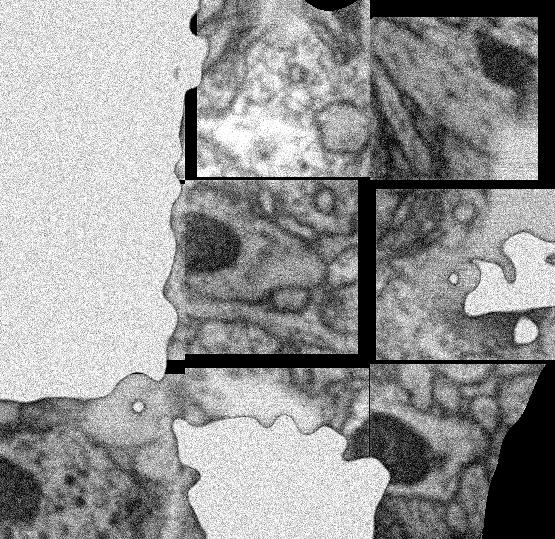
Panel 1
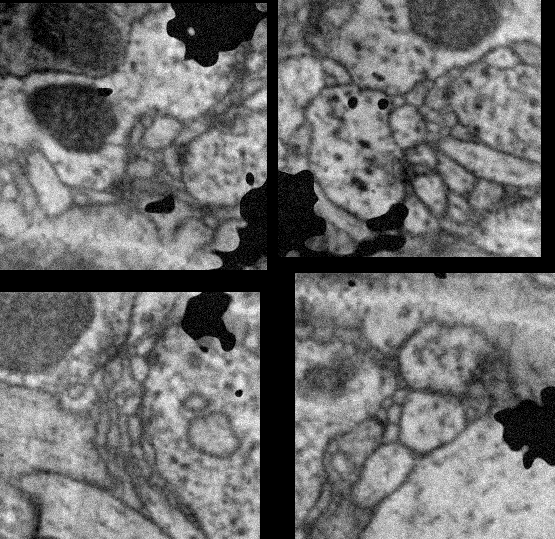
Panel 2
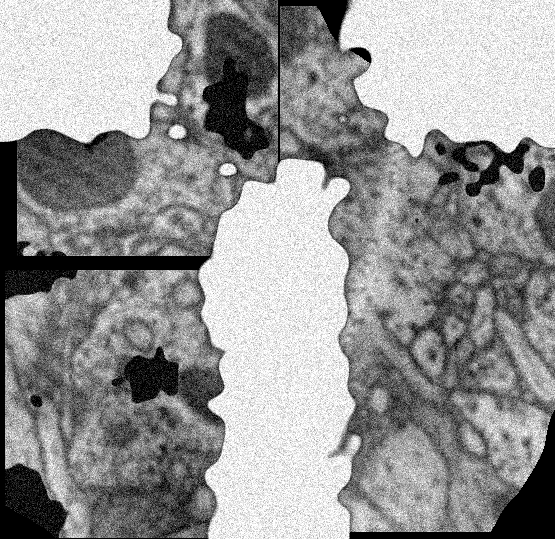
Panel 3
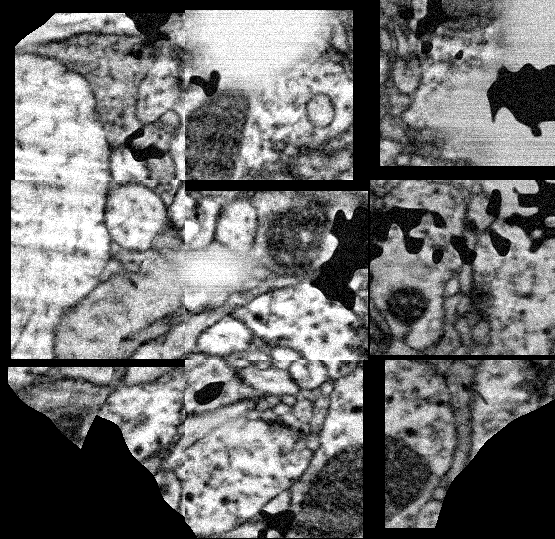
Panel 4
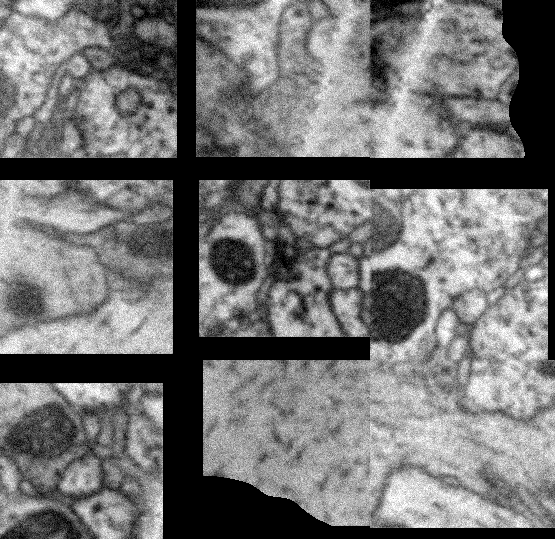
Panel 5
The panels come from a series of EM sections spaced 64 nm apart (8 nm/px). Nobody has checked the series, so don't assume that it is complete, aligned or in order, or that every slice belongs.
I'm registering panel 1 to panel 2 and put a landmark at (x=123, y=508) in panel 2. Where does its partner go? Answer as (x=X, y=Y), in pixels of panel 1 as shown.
(x=421, y=95)

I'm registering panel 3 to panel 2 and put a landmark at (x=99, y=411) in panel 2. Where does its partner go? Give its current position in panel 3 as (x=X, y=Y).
(x=58, y=287)

